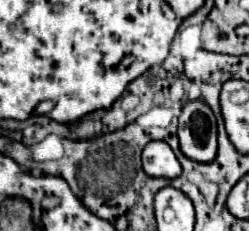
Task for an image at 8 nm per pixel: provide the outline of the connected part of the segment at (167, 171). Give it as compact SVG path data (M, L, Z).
M151 140L143 150L143 170L155 178L175 178L181 174L181 164L169 144Z

